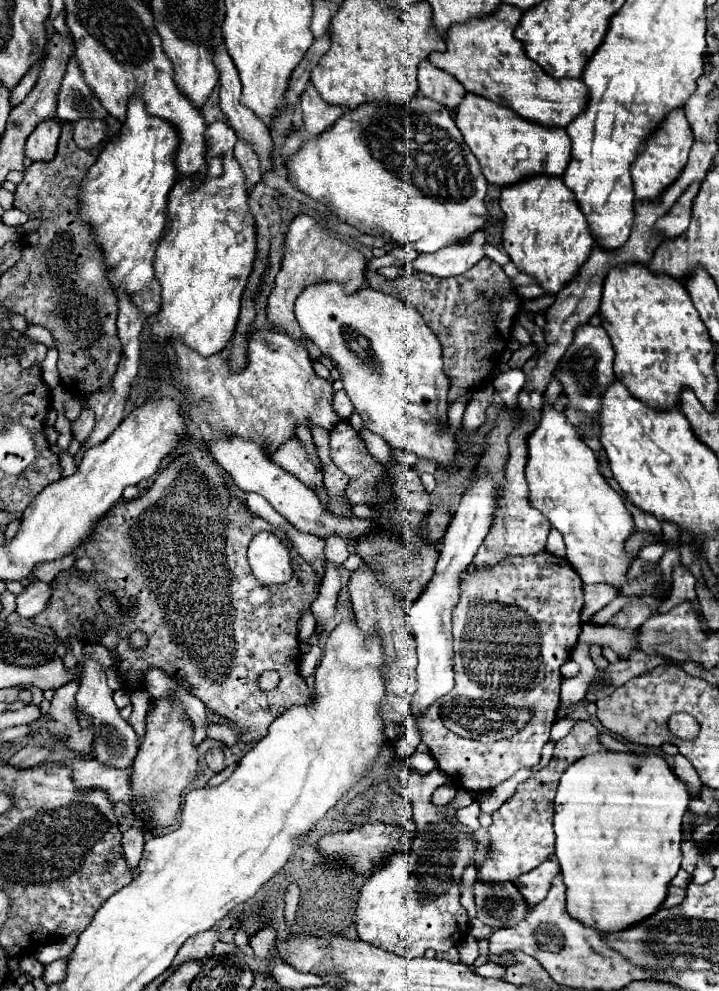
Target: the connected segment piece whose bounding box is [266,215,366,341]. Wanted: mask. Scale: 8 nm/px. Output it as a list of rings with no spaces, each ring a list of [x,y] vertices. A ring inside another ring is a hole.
[[[298,215],[284,237],[284,259],[282,259],[282,269],[276,275],[276,287],[270,293],[268,299],[268,321],[272,325],[272,329],[280,331],[280,333],[288,333],[292,335],[292,339],[302,339],[302,331],[294,319],[294,301],[296,297],[314,283],[320,281],[336,281],[340,285],[344,285],[346,293],[356,293],[356,289],[362,287],[364,283],[364,269],[366,269],[366,261],[364,255],[354,249],[352,245],[334,239],[332,235],[328,235],[326,229],[320,229],[314,217],[308,215]]]

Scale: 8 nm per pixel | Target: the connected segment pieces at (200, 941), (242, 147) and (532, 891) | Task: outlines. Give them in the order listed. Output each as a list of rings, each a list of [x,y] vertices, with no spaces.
[[[208,929],[208,931],[204,931],[204,933],[198,933],[196,937],[190,937],[190,939],[180,947],[180,951],[178,951],[172,967],[168,967],[164,973],[166,973],[166,975],[172,975],[172,971],[174,971],[180,963],[184,963],[184,961],[192,961],[192,959],[194,959],[194,961],[202,961],[202,959],[206,959],[206,957],[212,953],[212,947],[214,947],[216,941],[218,941],[218,931],[216,931],[216,929]]]
[[[238,139],[236,147],[234,147],[234,155],[246,175],[246,181],[248,181],[248,195],[254,191],[254,187],[262,181],[262,173],[260,173],[260,167],[258,167],[258,155],[252,151],[252,147],[244,141]]]
[[[546,859],[540,867],[516,877],[514,885],[518,887],[518,891],[522,893],[526,905],[532,909],[534,905],[538,905],[546,895],[548,895],[548,889],[550,889],[550,883],[552,879],[560,873],[560,867],[556,863],[556,859]]]

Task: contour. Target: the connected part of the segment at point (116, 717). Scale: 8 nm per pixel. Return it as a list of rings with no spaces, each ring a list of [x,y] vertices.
[[[84,657],[82,683],[76,693],[76,705],[78,711],[92,717],[96,761],[104,761],[106,765],[116,765],[116,769],[130,769],[136,757],[136,749],[140,747],[140,737],[134,733],[132,725],[120,717],[120,709],[116,707],[112,695],[114,691],[106,683],[106,669],[98,661]]]

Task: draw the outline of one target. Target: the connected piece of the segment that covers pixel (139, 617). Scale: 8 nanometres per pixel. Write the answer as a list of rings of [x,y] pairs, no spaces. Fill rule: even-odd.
[[[200,447],[190,451],[186,457],[176,457],[162,473],[156,475],[146,493],[140,493],[132,501],[116,503],[104,515],[104,521],[100,521],[100,525],[96,527],[98,529],[92,531],[92,537],[86,543],[80,543],[76,551],[72,551],[76,559],[92,559],[96,567],[90,573],[82,573],[76,567],[60,573],[50,583],[52,595],[46,609],[40,615],[32,617],[32,623],[50,627],[64,643],[64,647],[68,647],[68,637],[98,643],[110,629],[108,615],[100,607],[100,599],[104,595],[112,595],[120,607],[120,613],[128,613],[128,599],[136,597],[140,605],[130,611],[132,619],[128,629],[144,631],[150,641],[146,649],[126,649],[130,631],[120,627],[116,653],[120,657],[118,677],[124,683],[124,691],[132,693],[144,689],[144,671],[150,667],[158,667],[170,677],[180,677],[180,681],[184,681],[184,689],[196,695],[212,713],[232,721],[240,733],[240,743],[258,743],[262,737],[266,737],[270,723],[280,717],[280,713],[294,705],[312,703],[312,693],[298,673],[302,653],[296,623],[300,611],[310,607],[318,595],[314,569],[298,553],[290,551],[292,579],[282,585],[272,585],[274,597],[268,601],[248,599],[250,591],[262,587],[246,559],[250,539],[260,531],[270,531],[286,545],[290,543],[270,523],[252,515],[230,493],[230,489],[226,489],[226,473],[206,449]],[[82,575],[86,575],[88,581],[80,581]],[[262,671],[276,671],[280,675],[280,685],[266,693],[260,691],[256,681]]]

